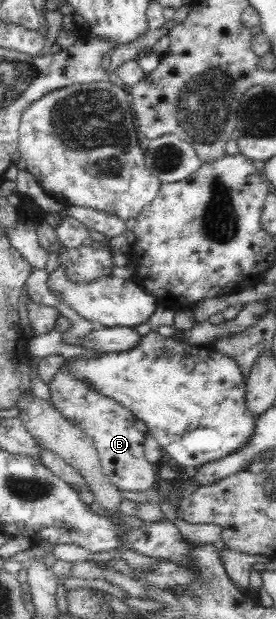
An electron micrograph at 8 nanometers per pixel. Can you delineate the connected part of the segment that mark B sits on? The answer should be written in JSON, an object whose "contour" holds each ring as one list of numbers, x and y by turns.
{"contour":[[65,369,57,370,52,381,46,386,53,398,55,409,65,418,74,420,87,436,93,439,99,453,102,471,121,491,145,492,155,488,157,464,149,463,143,453,145,435,135,428,134,415,127,408,104,397,67,373]]}

